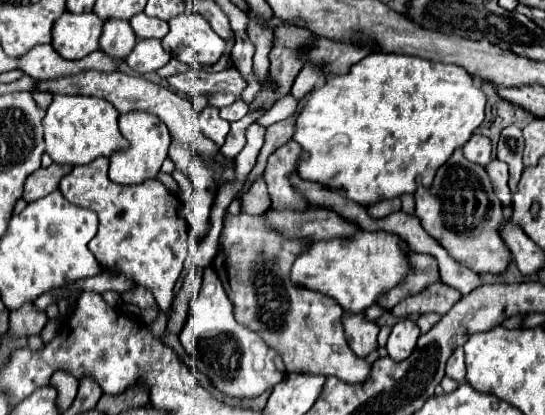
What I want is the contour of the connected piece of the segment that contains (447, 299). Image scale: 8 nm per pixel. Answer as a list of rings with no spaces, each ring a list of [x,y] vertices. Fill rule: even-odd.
[[[432,283],[422,293],[412,295],[404,301],[400,301],[392,313],[396,317],[414,317],[418,313],[436,311],[440,315],[446,315],[456,301],[460,301],[460,291],[444,285],[444,283]]]

